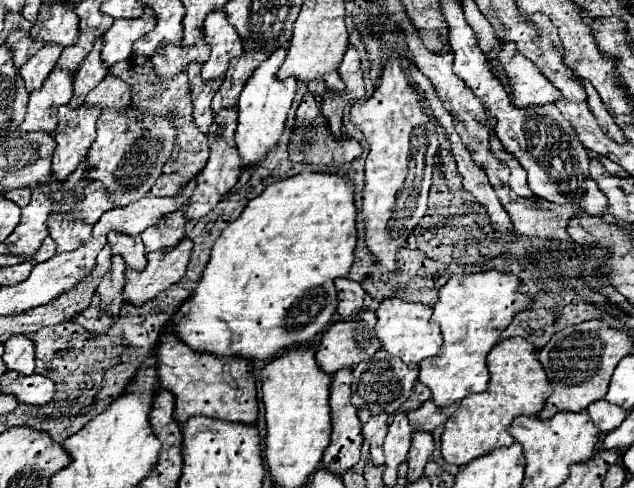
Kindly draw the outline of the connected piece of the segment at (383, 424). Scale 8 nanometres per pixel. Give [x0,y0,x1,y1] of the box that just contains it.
[359,411,387,467]

